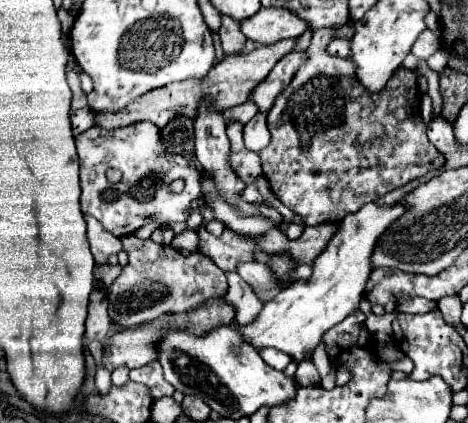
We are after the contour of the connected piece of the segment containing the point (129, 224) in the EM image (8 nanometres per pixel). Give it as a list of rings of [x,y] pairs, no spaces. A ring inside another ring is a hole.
[[[136,122],[124,130],[98,130],[92,126],[90,130],[76,136],[76,148],[80,158],[82,212],[94,216],[104,226],[104,230],[114,236],[128,236],[144,226],[150,218],[158,216],[162,224],[186,222],[192,204],[202,198],[200,170],[184,156],[168,154],[160,136],[160,128],[152,122]],[[108,168],[120,168],[124,174],[124,178],[116,184],[116,190],[112,190],[112,184],[106,180]],[[178,178],[184,180],[184,190],[168,190],[168,184]]]

